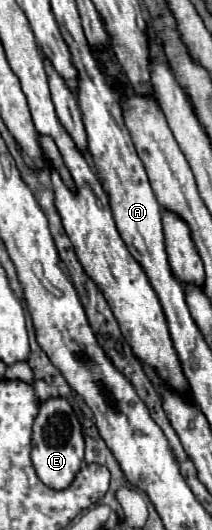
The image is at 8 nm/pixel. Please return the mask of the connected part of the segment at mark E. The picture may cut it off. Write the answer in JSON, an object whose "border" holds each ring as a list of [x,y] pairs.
{"border":[[[53,396],[53,398],[41,402],[39,414],[33,424],[31,440],[33,440],[31,442],[33,444],[31,460],[33,460],[33,468],[35,468],[37,476],[41,478],[41,482],[55,490],[67,488],[81,468],[83,450],[85,450],[81,424],[79,424],[79,418],[75,416],[73,406],[61,396]]]}

